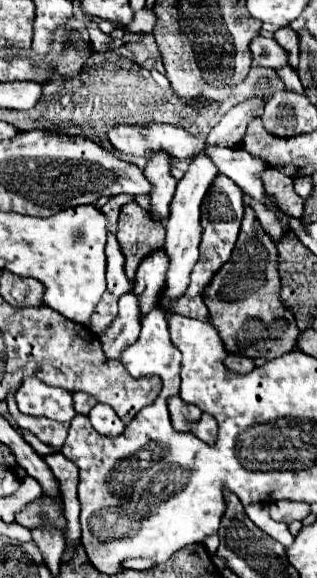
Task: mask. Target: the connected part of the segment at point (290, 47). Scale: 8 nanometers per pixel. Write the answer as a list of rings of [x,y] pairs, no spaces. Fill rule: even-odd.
[[[287,26],[287,28],[279,28],[273,34],[273,38],[279,42],[279,46],[283,46],[283,50],[287,50],[287,66],[297,70],[297,62],[299,62],[299,38],[297,38],[297,32],[293,32]]]

